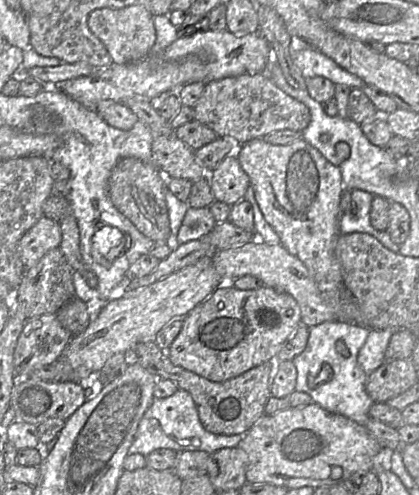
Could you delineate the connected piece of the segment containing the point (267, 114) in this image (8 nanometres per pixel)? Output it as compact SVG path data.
M265 74L228 77L208 83L193 109L195 120L237 147L276 131L302 132L311 121L309 109L284 93Z

